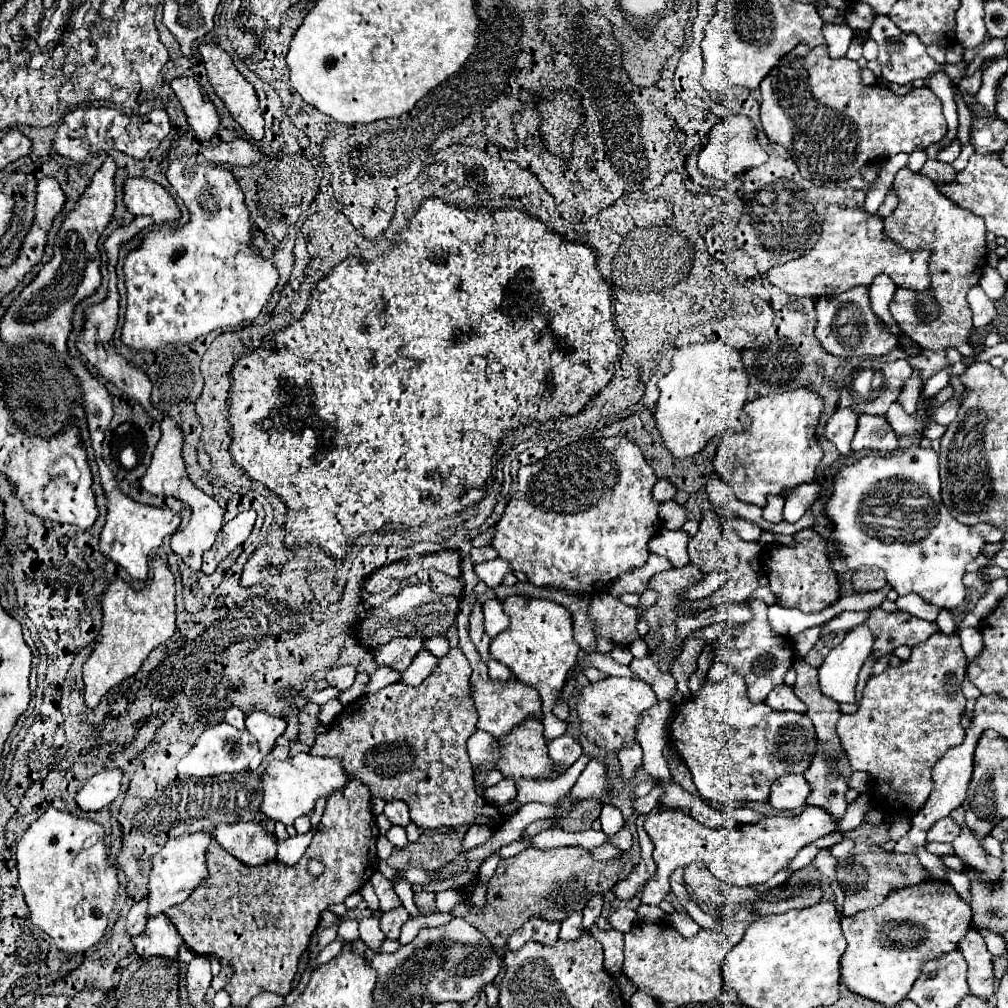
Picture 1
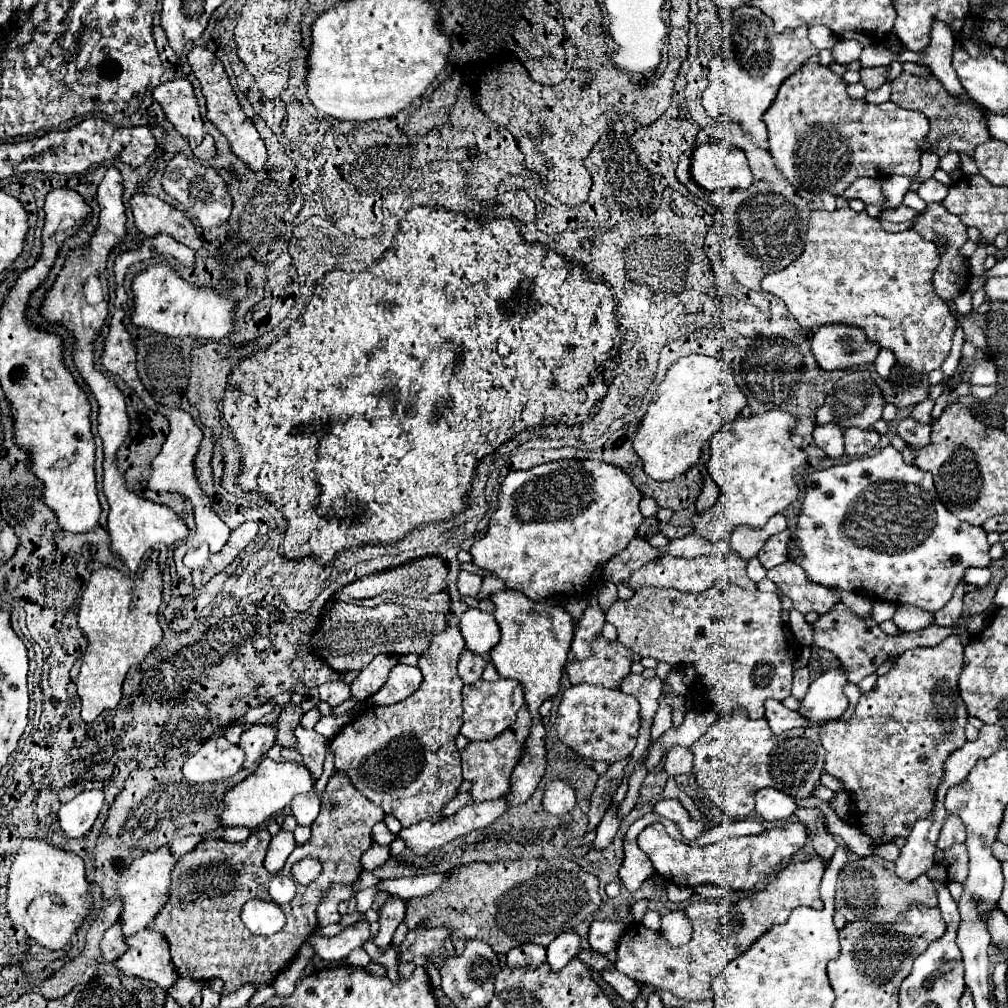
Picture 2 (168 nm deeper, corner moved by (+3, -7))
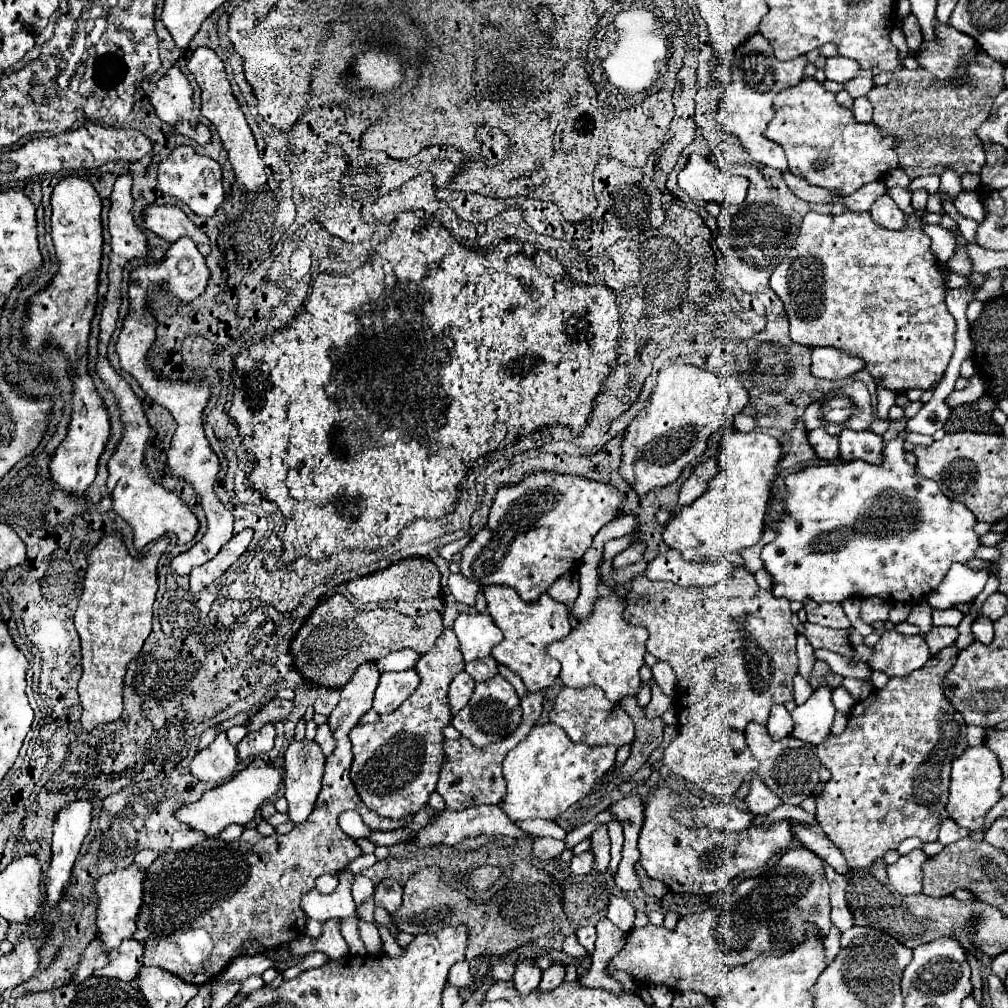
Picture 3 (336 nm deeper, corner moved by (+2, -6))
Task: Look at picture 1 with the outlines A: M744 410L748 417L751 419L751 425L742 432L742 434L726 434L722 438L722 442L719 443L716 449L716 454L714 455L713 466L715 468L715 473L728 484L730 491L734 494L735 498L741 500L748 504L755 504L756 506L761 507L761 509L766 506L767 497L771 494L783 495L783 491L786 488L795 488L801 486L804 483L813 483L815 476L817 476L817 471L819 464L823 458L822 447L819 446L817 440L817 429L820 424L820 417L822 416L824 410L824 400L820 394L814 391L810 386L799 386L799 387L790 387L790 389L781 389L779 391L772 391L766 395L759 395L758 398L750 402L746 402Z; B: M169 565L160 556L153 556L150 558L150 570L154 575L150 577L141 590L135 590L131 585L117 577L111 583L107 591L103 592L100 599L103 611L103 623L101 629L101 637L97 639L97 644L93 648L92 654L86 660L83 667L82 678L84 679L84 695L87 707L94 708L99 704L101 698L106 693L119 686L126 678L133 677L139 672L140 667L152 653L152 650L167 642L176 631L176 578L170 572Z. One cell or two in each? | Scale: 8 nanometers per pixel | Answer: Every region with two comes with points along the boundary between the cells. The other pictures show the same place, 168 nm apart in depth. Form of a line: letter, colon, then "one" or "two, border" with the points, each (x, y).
A: one
B: one

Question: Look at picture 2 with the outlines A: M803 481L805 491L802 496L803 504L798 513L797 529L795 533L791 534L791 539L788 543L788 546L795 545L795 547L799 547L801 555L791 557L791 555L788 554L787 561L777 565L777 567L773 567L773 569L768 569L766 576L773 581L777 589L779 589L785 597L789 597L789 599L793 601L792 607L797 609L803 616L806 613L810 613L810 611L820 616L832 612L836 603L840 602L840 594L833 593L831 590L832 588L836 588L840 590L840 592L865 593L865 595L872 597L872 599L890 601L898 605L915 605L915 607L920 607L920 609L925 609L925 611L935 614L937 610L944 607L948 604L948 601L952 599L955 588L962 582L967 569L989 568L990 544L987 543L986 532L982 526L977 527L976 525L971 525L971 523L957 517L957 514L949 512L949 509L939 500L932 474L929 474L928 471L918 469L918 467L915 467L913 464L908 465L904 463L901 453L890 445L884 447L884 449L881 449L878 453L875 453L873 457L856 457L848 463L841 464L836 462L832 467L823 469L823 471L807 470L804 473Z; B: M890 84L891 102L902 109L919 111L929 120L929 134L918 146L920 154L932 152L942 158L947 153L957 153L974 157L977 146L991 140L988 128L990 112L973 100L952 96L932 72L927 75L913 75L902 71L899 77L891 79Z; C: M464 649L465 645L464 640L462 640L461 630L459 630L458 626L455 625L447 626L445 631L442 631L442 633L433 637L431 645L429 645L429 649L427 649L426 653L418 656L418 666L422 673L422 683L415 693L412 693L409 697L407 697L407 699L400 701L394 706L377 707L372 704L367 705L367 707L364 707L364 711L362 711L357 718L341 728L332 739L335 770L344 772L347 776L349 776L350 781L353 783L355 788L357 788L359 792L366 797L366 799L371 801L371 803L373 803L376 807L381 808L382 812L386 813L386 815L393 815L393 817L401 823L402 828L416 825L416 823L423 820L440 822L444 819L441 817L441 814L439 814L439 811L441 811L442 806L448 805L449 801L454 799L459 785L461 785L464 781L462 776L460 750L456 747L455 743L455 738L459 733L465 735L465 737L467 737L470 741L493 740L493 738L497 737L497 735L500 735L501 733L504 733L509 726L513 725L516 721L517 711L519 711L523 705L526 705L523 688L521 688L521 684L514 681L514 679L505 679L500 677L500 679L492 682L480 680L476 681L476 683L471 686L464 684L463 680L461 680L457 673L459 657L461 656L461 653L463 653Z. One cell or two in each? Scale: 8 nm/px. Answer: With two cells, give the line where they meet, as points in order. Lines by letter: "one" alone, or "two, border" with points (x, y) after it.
A: two, border (787, 560), (795, 563), (812, 582), (830, 589)
B: one
C: two, border (464, 684), (461, 690), (460, 732)

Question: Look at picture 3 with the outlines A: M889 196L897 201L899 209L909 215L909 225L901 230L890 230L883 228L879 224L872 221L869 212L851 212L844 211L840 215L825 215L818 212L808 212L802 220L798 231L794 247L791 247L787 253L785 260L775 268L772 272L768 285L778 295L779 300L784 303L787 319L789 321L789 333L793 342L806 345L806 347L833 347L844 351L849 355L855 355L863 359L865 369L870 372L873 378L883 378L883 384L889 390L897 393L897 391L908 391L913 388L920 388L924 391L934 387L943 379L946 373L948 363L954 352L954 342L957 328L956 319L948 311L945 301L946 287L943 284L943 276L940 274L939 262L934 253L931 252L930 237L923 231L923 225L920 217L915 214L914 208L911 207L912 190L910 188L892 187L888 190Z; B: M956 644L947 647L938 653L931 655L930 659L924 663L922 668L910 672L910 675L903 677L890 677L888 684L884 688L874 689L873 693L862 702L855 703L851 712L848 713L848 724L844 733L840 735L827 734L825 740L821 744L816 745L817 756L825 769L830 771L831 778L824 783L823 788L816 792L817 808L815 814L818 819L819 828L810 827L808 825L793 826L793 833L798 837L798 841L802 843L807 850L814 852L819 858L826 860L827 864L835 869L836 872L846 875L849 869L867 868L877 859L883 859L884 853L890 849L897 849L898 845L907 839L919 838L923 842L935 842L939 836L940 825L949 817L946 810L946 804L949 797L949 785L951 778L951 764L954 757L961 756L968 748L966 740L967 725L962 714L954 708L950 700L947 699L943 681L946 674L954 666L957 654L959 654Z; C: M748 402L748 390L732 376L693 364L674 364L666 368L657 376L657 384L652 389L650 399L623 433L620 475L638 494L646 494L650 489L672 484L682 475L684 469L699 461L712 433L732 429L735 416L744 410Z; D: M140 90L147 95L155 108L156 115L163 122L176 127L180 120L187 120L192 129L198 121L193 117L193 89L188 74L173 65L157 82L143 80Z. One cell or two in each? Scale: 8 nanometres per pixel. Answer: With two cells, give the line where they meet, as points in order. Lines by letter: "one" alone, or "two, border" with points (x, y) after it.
A: one
B: two, border (819, 827), (836, 845), (849, 868)
C: one
D: one

